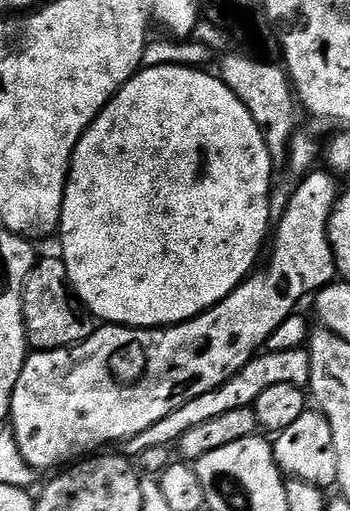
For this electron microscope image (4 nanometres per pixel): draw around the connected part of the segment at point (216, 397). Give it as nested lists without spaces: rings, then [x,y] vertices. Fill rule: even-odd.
[[[305,348],[292,351],[259,352],[236,375],[229,377],[220,387],[212,387],[212,391],[204,391],[204,395],[196,395],[196,399],[188,399],[184,407],[176,407],[172,415],[160,419],[160,423],[152,423],[148,431],[140,431],[140,435],[127,437],[121,442],[120,449],[125,456],[137,459],[142,452],[152,447],[173,446],[184,435],[184,431],[192,431],[199,423],[208,423],[208,419],[217,419],[228,411],[240,411],[254,406],[256,399],[268,387],[277,387],[279,383],[292,383],[296,387],[306,389],[312,375],[312,359]]]

